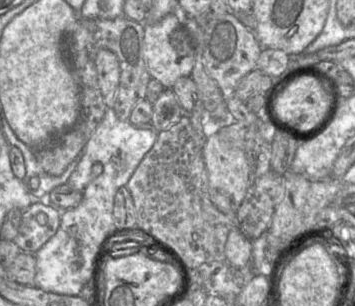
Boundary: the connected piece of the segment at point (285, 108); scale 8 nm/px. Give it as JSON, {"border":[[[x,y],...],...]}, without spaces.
{"border":[[[294,75],[271,96],[270,111],[280,123],[305,131],[322,120],[329,104],[330,94],[317,78]]]}

